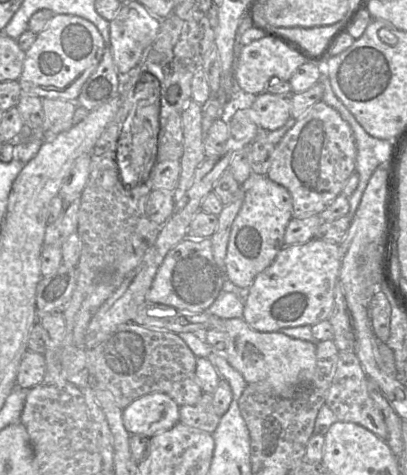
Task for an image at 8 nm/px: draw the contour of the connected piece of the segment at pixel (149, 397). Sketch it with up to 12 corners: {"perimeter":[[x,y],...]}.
{"perimeter":[[153,392],[123,409],[130,434],[152,437],[180,422],[180,406]]}

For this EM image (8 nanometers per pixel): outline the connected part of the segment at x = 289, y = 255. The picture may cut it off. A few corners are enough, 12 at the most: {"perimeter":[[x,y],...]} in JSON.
{"perimeter":[[339,244],[284,246],[243,292],[260,332],[328,320]]}

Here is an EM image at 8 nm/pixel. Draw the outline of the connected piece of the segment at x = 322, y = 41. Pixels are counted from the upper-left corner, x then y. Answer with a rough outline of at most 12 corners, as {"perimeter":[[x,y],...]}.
{"perimeter":[[343,24],[312,28],[293,27],[267,30],[315,55]]}

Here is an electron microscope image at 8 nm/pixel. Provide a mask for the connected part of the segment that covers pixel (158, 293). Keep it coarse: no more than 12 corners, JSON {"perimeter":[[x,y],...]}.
{"perimeter":[[185,238],[165,256],[146,301],[206,311],[226,274],[211,238]]}

